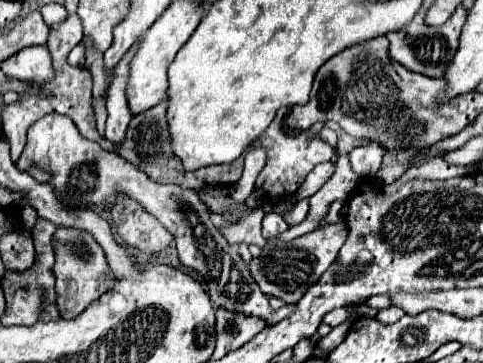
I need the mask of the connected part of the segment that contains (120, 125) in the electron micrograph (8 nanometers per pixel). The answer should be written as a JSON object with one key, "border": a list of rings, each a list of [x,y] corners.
{"border":[[[136,44],[134,48],[130,48],[130,52],[120,60],[120,64],[114,68],[114,78],[108,90],[108,100],[106,100],[106,110],[108,110],[108,120],[106,120],[106,138],[120,146],[124,142],[126,130],[128,130],[128,122],[132,120],[126,96],[124,96],[124,84],[128,78],[128,64],[132,54],[136,52]]]}

